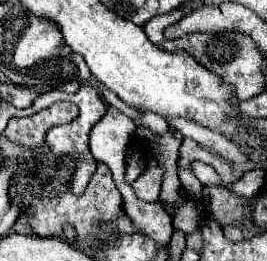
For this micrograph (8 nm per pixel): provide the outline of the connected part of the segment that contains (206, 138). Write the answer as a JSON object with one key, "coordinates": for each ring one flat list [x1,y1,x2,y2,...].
{"coordinates":[[167,118,167,122,173,128,177,128,183,136,191,136,195,142,203,144,209,150,215,150,217,154,221,154,223,158,227,158,231,162,237,162,237,164,249,162,249,156,243,154,231,140,227,140,225,136,221,136,219,132,213,132,209,128,203,128,203,126,199,126,195,122,189,122,185,118]]}

